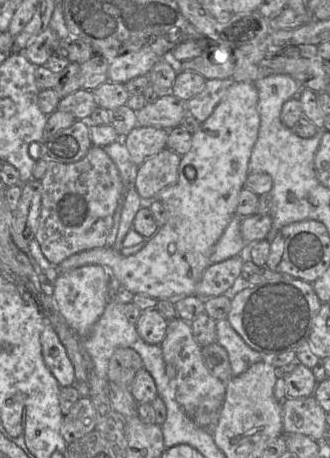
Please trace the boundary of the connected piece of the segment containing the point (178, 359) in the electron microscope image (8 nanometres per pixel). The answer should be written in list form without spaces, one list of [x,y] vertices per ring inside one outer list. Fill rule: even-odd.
[[[180,317],[167,324],[166,335],[160,344],[165,362],[166,375],[174,390],[176,401],[185,412],[193,412],[203,398],[224,401],[226,383],[213,376],[202,356],[202,347],[195,340],[190,323]]]

